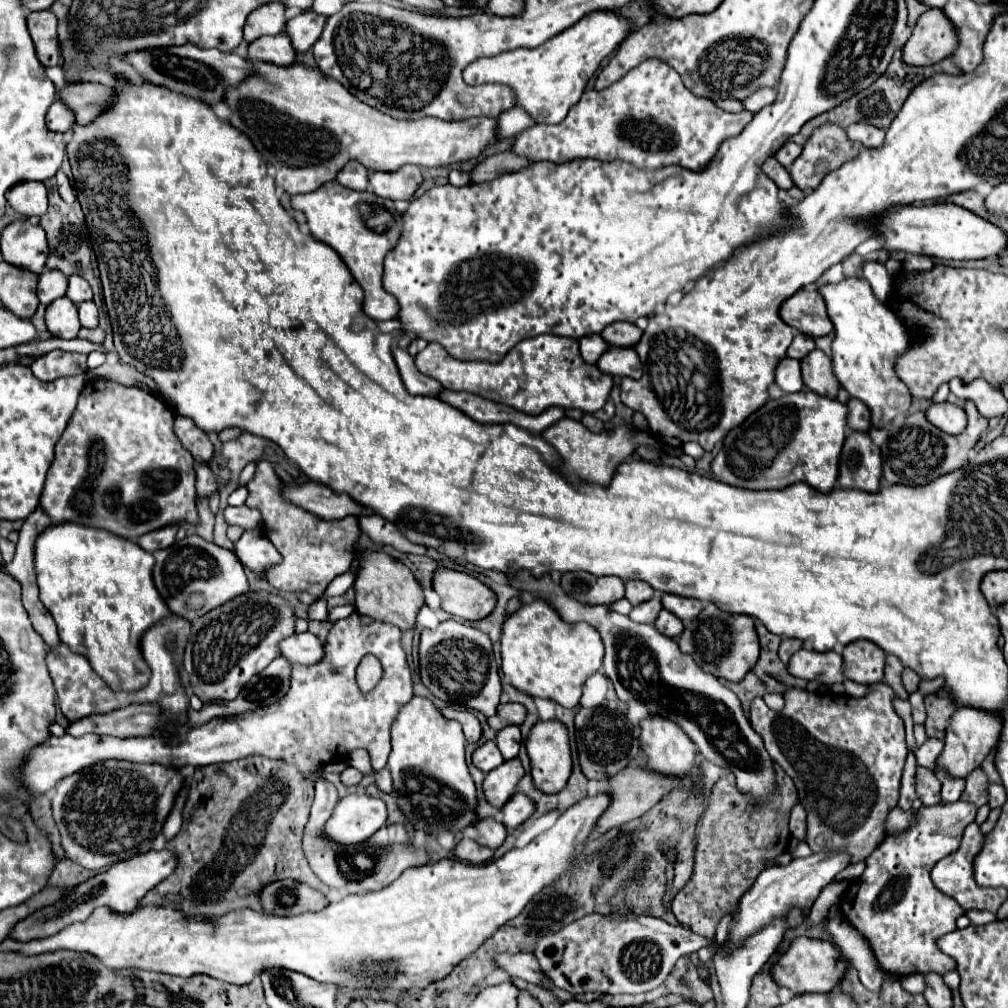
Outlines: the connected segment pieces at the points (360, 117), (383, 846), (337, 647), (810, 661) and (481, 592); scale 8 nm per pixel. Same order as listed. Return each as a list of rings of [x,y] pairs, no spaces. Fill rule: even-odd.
[[[255,62],[259,74],[247,78],[237,88],[231,88],[225,96],[225,102],[231,106],[233,116],[231,124],[243,132],[261,158],[277,168],[275,182],[289,192],[305,194],[317,190],[321,184],[335,180],[337,172],[349,162],[359,160],[371,172],[387,170],[393,172],[405,164],[415,166],[443,166],[459,160],[469,160],[479,156],[491,142],[495,142],[495,118],[469,118],[461,122],[443,122],[439,118],[421,118],[421,120],[395,120],[363,102],[359,102],[347,88],[343,88],[337,80],[323,76],[317,68],[309,68],[303,64],[291,66],[275,66]]]
[[[321,770],[317,774],[319,776],[317,776],[317,782],[315,782],[315,802],[313,802],[313,808],[311,808],[309,822],[305,826],[303,852],[305,852],[313,872],[327,886],[331,886],[331,888],[345,888],[351,894],[381,890],[381,888],[389,886],[393,880],[397,880],[403,870],[407,870],[411,866],[425,864],[425,856],[423,854],[415,854],[413,846],[409,844],[407,832],[401,826],[383,826],[367,842],[357,844],[357,846],[337,846],[337,844],[325,840],[323,824],[331,816],[333,806],[339,800],[339,796],[337,796],[337,788],[333,784],[329,784],[321,776]]]
[[[353,612],[333,624],[323,644],[323,652],[323,658],[315,666],[293,666],[289,692],[279,702],[227,718],[213,718],[213,722],[191,728],[183,732],[183,736],[153,734],[125,740],[99,734],[85,734],[79,738],[71,734],[61,738],[51,736],[29,754],[23,782],[27,788],[31,786],[31,794],[45,794],[52,800],[59,780],[105,760],[181,768],[187,764],[207,766],[215,762],[231,762],[251,754],[283,758],[285,762],[295,764],[303,774],[315,774],[329,762],[345,762],[345,754],[353,748],[365,748],[371,756],[371,766],[377,772],[385,768],[391,752],[391,726],[401,706],[413,698],[413,682],[401,648],[401,632],[393,624],[375,622]],[[349,622],[359,622],[359,628]],[[365,654],[375,654],[379,658],[383,664],[383,678],[371,692],[361,694],[355,682],[355,668]]]
[[[801,648],[791,656],[789,672],[797,678],[819,680],[821,684],[831,686],[831,684],[843,682],[841,666],[843,666],[843,658],[835,650],[815,652],[815,650]]]
[[[449,568],[433,572],[433,590],[441,596],[441,608],[461,620],[483,620],[495,608],[497,596],[473,574]]]

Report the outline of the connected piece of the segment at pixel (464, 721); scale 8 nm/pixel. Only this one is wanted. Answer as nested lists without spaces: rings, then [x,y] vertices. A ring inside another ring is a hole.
[[[445,706],[445,708],[441,710],[441,714],[443,714],[445,718],[453,718],[453,720],[461,722],[463,734],[465,734],[467,742],[477,742],[477,740],[479,740],[479,736],[481,736],[481,724],[479,724],[479,720],[477,720],[471,712],[457,710],[457,708],[453,708],[453,706]]]

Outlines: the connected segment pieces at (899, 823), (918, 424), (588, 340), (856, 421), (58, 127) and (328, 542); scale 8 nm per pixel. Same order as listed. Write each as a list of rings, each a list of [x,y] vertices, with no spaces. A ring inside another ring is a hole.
[[[895,808],[889,812],[887,816],[887,834],[895,834],[895,832],[901,832],[905,830],[907,826],[913,824],[913,816],[915,812],[913,810],[901,810],[901,808]]]
[[[967,400],[965,412],[969,416],[967,428],[963,434],[943,434],[937,426],[927,422],[923,412],[909,414],[903,422],[901,428],[893,430],[893,436],[889,434],[887,442],[881,446],[881,458],[883,458],[883,478],[889,484],[909,484],[909,486],[919,486],[927,484],[943,474],[949,474],[957,468],[961,468],[967,462],[969,450],[977,444],[981,434],[987,430],[989,420],[983,418],[979,412],[975,412],[975,404]]]
[[[589,334],[589,336],[585,336],[585,338],[579,340],[581,358],[583,358],[587,364],[595,364],[605,350],[607,350],[607,342],[605,342],[599,334]]]
[[[851,398],[851,400],[847,402],[847,408],[849,408],[847,426],[849,426],[851,430],[863,430],[863,432],[867,432],[867,430],[871,428],[871,422],[869,422],[869,416],[871,416],[871,414],[869,414],[867,406],[865,406],[863,402]]]
[[[57,96],[57,100],[51,104],[47,112],[47,126],[55,132],[67,132],[75,126],[75,114],[73,110]]]
[[[267,460],[257,462],[255,476],[247,482],[249,496],[247,506],[261,512],[261,528],[265,530],[267,538],[271,540],[273,534],[273,546],[281,552],[283,560],[281,564],[273,566],[267,572],[267,582],[277,592],[295,592],[295,590],[307,590],[315,598],[321,598],[329,586],[329,582],[347,572],[355,560],[355,548],[357,540],[361,536],[361,528],[355,516],[347,516],[343,520],[321,520],[303,508],[297,508],[293,504],[287,504],[279,494],[279,476],[275,474],[273,466]]]

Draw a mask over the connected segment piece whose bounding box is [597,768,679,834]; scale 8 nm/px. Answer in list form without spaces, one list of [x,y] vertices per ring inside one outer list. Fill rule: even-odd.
[[[625,768],[625,770],[621,770],[617,776],[609,778],[609,788],[607,788],[607,790],[611,792],[613,802],[611,802],[611,806],[607,808],[607,812],[599,818],[597,830],[603,834],[603,832],[607,832],[607,830],[613,828],[613,826],[621,826],[621,824],[625,824],[625,822],[631,822],[631,820],[643,816],[651,806],[655,806],[655,804],[661,800],[663,794],[675,790],[677,786],[679,786],[677,780],[673,780],[673,778],[663,778],[663,776],[653,774],[653,772],[645,770],[645,768],[635,768],[635,770]]]

